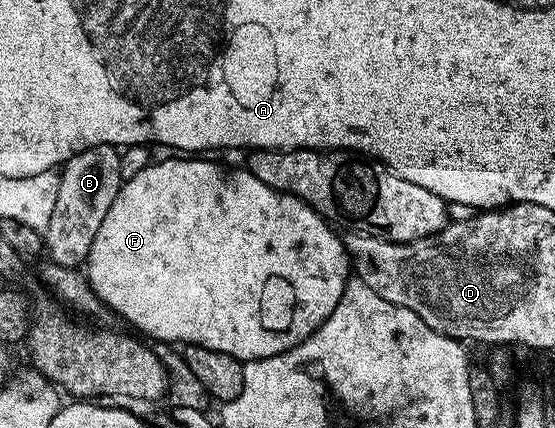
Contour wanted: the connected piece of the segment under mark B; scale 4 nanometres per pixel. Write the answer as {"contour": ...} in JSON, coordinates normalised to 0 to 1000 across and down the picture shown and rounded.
{"contour":[[[200,336],[159,346],[128,367],[106,409],[97,498],[77,542],[79,577],[94,614],[139,626],[159,610],[164,565],[171,565],[171,547],[178,547],[178,528],[218,442],[218,355]]]}

